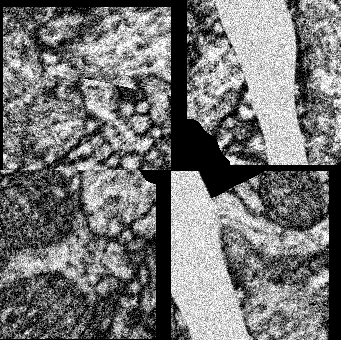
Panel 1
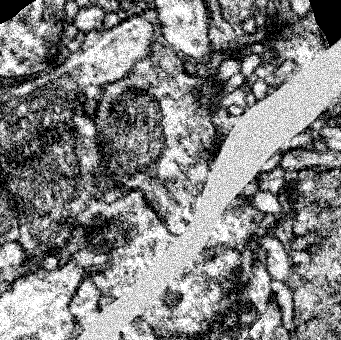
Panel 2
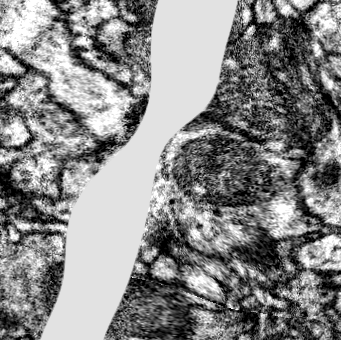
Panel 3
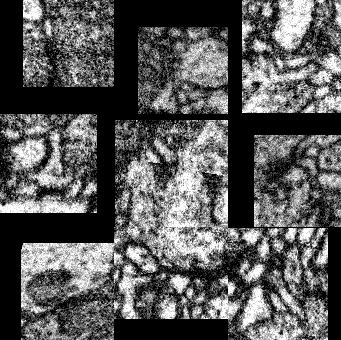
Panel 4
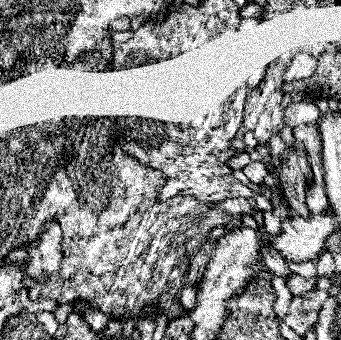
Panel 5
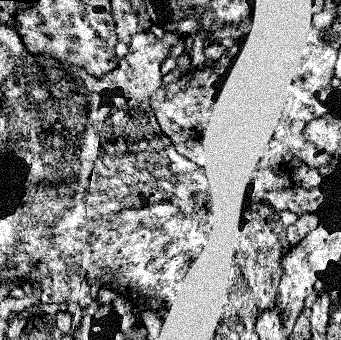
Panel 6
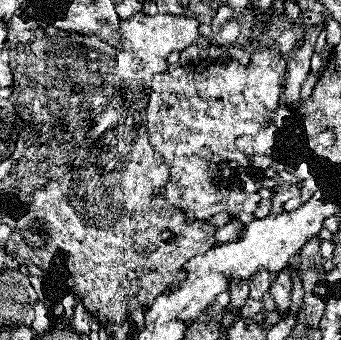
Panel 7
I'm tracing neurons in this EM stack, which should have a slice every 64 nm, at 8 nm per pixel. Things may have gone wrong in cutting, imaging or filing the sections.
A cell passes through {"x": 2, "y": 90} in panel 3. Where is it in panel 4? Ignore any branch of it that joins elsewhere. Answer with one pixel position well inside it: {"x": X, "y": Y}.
{"x": 144, "y": 259}

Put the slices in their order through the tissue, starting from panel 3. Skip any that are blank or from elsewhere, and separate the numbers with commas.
3, 2, 4, 5, 7, 6, 1

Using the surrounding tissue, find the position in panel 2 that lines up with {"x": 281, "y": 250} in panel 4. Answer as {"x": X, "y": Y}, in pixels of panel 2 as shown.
{"x": 279, "y": 240}

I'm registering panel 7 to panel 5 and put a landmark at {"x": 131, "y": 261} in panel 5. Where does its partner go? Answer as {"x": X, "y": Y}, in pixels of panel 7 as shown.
{"x": 114, "y": 276}

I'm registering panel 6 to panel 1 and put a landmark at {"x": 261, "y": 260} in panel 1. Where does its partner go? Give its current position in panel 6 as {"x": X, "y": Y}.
{"x": 16, "y": 261}

